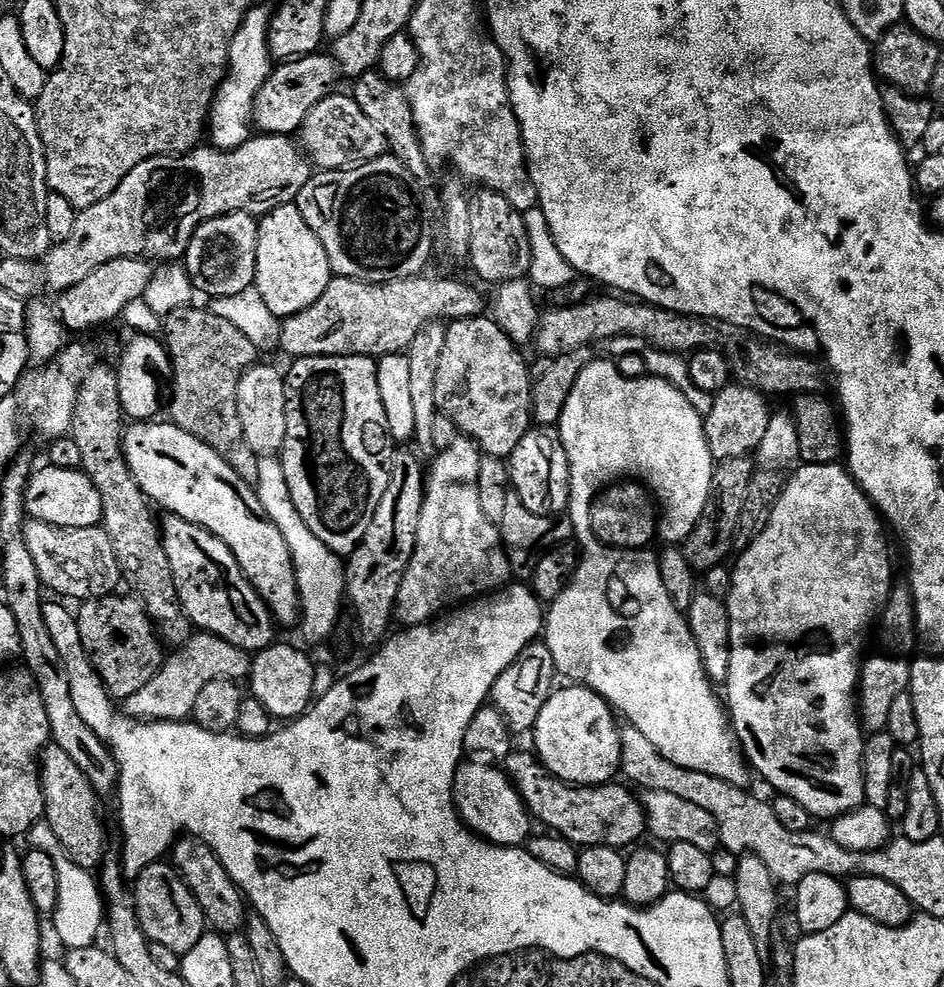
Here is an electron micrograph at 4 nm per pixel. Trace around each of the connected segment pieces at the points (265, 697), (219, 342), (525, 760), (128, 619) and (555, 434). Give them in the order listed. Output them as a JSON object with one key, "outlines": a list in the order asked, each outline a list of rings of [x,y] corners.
{"outlines":[[[[277,642],[271,648],[255,653],[250,673],[251,695],[256,696],[277,721],[291,722],[297,716],[303,716],[314,703],[317,695],[316,669],[317,665],[312,664],[306,653]]],[[[196,307],[176,309],[162,320],[162,343],[172,360],[170,420],[209,444],[247,484],[254,486],[258,482],[260,457],[250,450],[242,430],[242,418],[238,418],[238,382],[247,368],[258,363],[258,350],[246,334],[226,322],[226,318],[218,318],[211,307]]],[[[513,750],[502,764],[512,786],[524,800],[533,821],[540,823],[541,820],[548,827],[545,829],[549,833],[566,838],[579,849],[610,846],[628,850],[646,836],[648,818],[644,814],[641,797],[631,787],[620,782],[595,786],[567,784],[565,780],[551,776],[540,763],[539,756],[532,750]]],[[[120,595],[83,601],[79,605],[80,612],[75,613],[78,634],[88,660],[99,674],[108,695],[116,702],[128,700],[130,694],[138,694],[138,690],[142,690],[142,686],[146,686],[146,682],[158,674],[166,659],[165,645],[143,604],[139,599],[127,600]]],[[[536,426],[518,442],[518,450],[510,457],[512,487],[522,498],[522,506],[534,514],[559,516],[567,513],[570,490],[570,466],[566,450],[560,441],[560,433],[552,426]]]]}

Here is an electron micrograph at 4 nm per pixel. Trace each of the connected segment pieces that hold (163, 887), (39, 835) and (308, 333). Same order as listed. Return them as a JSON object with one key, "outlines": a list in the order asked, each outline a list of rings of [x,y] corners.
{"outlines":[[[[171,863],[152,864],[134,880],[134,899],[138,910],[138,922],[147,934],[149,941],[158,946],[167,946],[181,958],[190,950],[194,950],[198,938],[206,931],[202,906],[198,906],[198,898],[186,886],[183,876]]],[[[46,822],[32,827],[26,837],[32,848],[42,850],[54,858],[54,866],[58,870],[58,904],[54,913],[56,920],[56,936],[65,944],[65,949],[90,948],[102,936],[106,924],[106,905],[100,890],[97,877],[87,868],[78,867],[62,850],[58,838],[54,838],[54,830]]],[[[428,274],[412,276],[408,280],[395,280],[389,284],[368,284],[365,280],[351,280],[336,276],[328,283],[322,298],[306,310],[287,317],[280,325],[278,348],[288,358],[301,356],[371,356],[379,358],[395,352],[403,353],[414,342],[418,330],[433,322],[451,322],[483,316],[486,300],[476,288],[460,280],[431,280]]]]}

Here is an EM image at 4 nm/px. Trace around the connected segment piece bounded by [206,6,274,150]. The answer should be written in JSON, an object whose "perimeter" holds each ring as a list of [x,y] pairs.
{"perimeter":[[[254,6],[244,17],[238,34],[234,34],[234,42],[230,42],[228,70],[224,73],[224,80],[216,91],[206,125],[206,132],[213,148],[221,150],[241,148],[250,139],[250,133],[254,128],[252,112],[256,109],[256,99],[274,67],[272,55],[268,52],[269,19],[269,9]]]}

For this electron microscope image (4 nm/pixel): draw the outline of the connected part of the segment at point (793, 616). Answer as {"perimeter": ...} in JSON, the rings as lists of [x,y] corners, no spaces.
{"perimeter":[[[837,462],[835,464],[804,464],[797,467],[795,471],[787,477],[787,484],[781,490],[781,496],[778,498],[776,505],[773,506],[772,513],[769,516],[768,524],[761,532],[757,533],[753,537],[751,544],[747,549],[739,553],[740,561],[734,564],[732,568],[732,577],[734,578],[734,590],[730,590],[728,599],[726,601],[728,605],[728,613],[730,614],[730,674],[728,675],[728,682],[726,685],[726,691],[728,691],[728,700],[726,698],[726,708],[730,713],[730,723],[732,725],[732,731],[736,734],[736,739],[751,767],[769,784],[772,788],[777,788],[777,793],[794,798],[794,802],[800,803],[802,806],[806,806],[806,810],[813,818],[819,818],[820,816],[825,822],[831,822],[836,819],[837,816],[844,816],[848,812],[853,812],[858,807],[861,807],[865,803],[864,799],[864,742],[866,739],[866,733],[860,723],[860,717],[858,715],[858,685],[860,682],[860,670],[862,667],[862,657],[864,652],[864,639],[868,636],[868,631],[873,631],[874,625],[879,621],[884,606],[888,602],[889,596],[892,594],[894,587],[894,581],[892,581],[892,552],[888,549],[888,540],[884,537],[886,533],[886,524],[882,519],[879,512],[877,512],[875,506],[872,504],[872,499],[860,489],[859,484],[856,483],[852,473],[848,471],[847,467],[843,463]]]}

